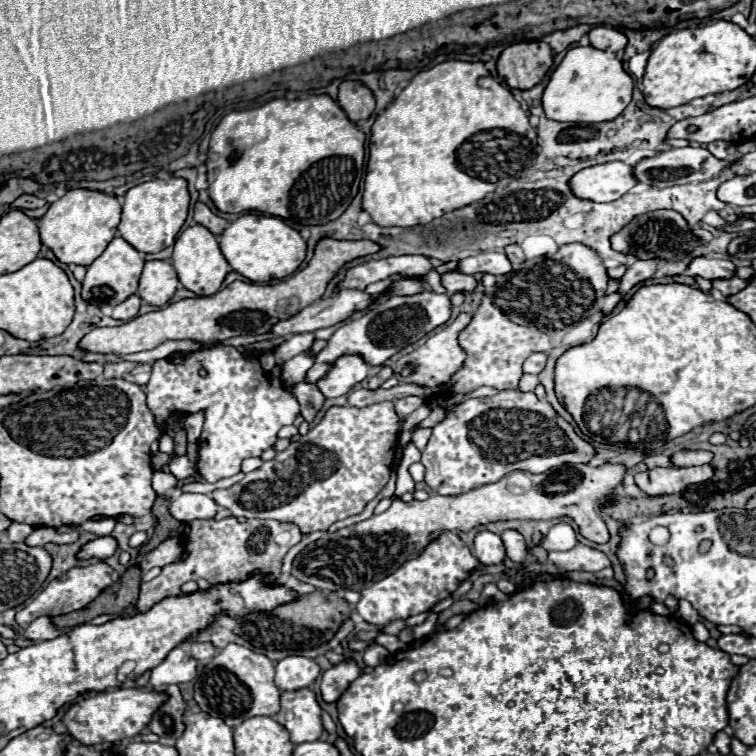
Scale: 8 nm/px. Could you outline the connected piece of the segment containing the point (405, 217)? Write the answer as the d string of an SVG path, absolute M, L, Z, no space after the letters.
M445 60L437 66L423 70L411 78L411 82L403 88L403 92L377 116L373 128L371 128L371 144L369 144L369 162L367 162L367 176L365 176L365 192L363 192L363 210L369 212L371 220L379 226L417 226L427 224L446 213L457 210L457 206L467 206L477 200L481 200L485 194L495 192L495 188L505 186L511 178L521 176L519 172L527 170L533 164L537 146L537 132L529 124L527 112L521 108L521 104L515 100L506 85L494 78L483 62L466 62L461 60Z

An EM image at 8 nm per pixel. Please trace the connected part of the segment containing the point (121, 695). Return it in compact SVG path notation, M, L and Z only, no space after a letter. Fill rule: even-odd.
M115 688L93 693L89 698L73 704L65 712L61 722L65 724L71 738L85 746L93 746L99 742L117 742L123 738L135 738L147 726L147 720L151 720L151 712L155 712L159 704L163 704L161 692L145 692L141 688Z

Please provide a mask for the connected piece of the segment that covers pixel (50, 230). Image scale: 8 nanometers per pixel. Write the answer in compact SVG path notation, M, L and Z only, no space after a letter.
M75 188L53 202L39 220L41 242L53 250L61 262L89 266L91 260L95 260L95 256L99 256L99 252L103 252L103 248L107 248L107 244L117 236L119 218L121 204L115 196L87 188Z

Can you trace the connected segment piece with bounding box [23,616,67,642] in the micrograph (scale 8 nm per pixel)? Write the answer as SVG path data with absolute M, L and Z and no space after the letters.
M39 616L39 618L35 618L35 620L25 628L23 636L29 638L29 640L33 640L33 642L41 642L41 640L51 640L51 638L55 638L55 636L61 634L61 632L67 632L67 630L57 630L57 628L53 626L53 622L51 622L49 616Z

